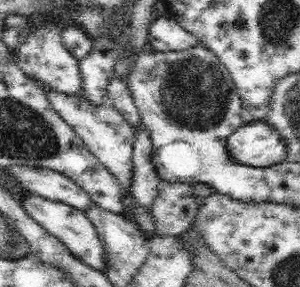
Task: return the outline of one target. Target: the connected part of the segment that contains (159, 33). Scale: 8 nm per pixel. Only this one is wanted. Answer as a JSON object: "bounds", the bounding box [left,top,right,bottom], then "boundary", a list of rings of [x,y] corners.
{"bounds":[148,16,200,51],"boundary":[[[159,16],[151,23],[148,40],[153,51],[184,50],[200,44],[175,18],[163,16]]]}

